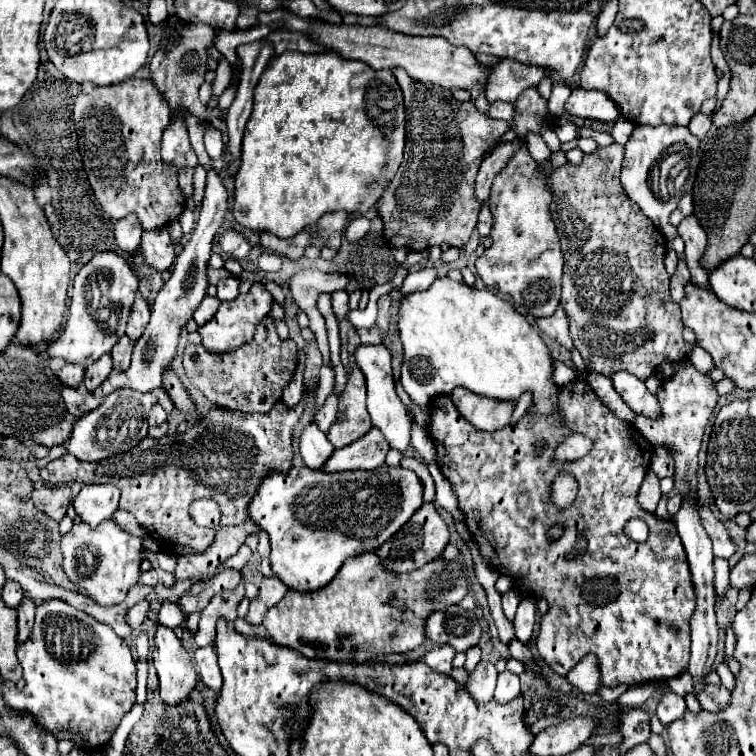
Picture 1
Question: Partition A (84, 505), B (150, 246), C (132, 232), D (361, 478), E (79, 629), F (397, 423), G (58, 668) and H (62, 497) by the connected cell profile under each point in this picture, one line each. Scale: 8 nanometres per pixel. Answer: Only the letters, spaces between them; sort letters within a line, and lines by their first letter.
A
B
C
D
E G
F
H

